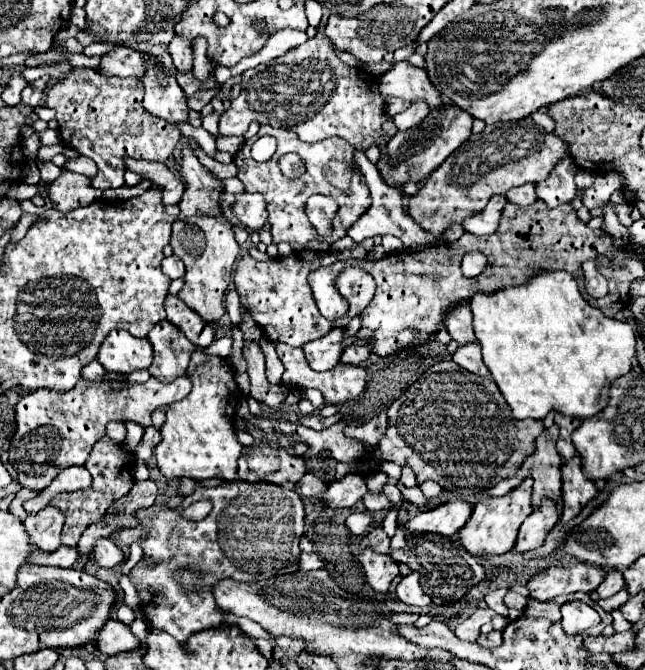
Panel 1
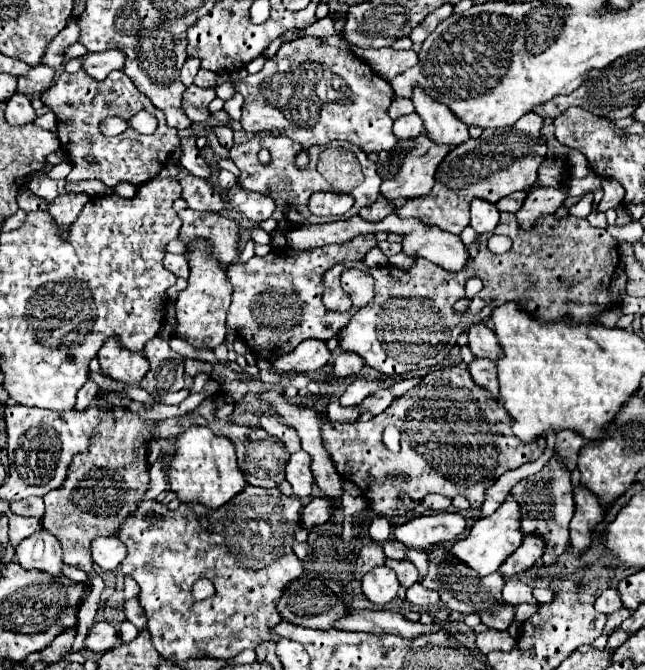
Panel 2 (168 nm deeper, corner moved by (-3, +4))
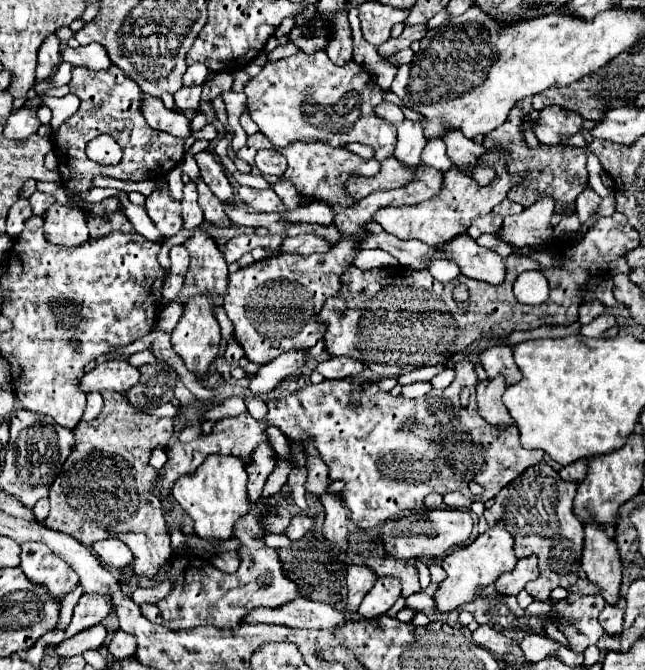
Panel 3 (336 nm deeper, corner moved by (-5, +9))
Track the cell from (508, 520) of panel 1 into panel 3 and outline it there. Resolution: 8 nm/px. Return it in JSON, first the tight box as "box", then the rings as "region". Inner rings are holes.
{"box":[436,521,518,611],"region":[[[498,521],[486,533],[478,535],[470,545],[454,549],[450,555],[442,559],[446,579],[440,583],[440,589],[436,591],[436,611],[452,611],[472,601],[476,595],[476,587],[494,583],[500,573],[514,569],[516,563],[518,557],[514,553],[514,537],[508,533],[508,529],[504,529],[504,521]]]}

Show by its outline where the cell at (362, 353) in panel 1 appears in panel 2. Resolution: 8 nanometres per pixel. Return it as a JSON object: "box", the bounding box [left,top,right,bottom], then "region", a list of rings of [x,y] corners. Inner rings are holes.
{"box":[332,352,364,378],"region":[[[342,352],[334,364],[332,364],[332,374],[334,378],[348,378],[348,376],[354,376],[362,370],[364,362],[362,358],[358,358],[358,354],[348,354],[348,352]]]}

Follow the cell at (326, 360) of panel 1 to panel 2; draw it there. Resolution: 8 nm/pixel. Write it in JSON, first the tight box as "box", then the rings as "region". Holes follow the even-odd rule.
{"box":[272,340,330,374],"region":[[[306,340],[294,352],[284,354],[282,358],[276,358],[272,362],[272,368],[280,374],[290,374],[290,372],[308,374],[324,368],[328,358],[330,358],[330,350],[326,348],[324,342]]]}

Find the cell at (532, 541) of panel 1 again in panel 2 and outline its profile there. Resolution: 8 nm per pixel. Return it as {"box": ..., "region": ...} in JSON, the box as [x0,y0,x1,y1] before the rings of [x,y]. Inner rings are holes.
{"box":[498,536,544,576],"region":[[[526,536],[522,546],[498,568],[498,572],[502,576],[518,576],[526,570],[530,570],[538,560],[540,556],[544,554],[544,542],[540,538],[530,538]]]}

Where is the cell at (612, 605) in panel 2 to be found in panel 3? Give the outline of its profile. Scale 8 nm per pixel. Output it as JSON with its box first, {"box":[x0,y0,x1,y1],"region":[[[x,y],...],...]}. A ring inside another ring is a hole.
{"box":[598,605,624,635],"region":[[[606,605],[598,617],[600,625],[604,627],[606,633],[618,635],[622,633],[622,623],[624,623],[624,607],[622,605]]]}

